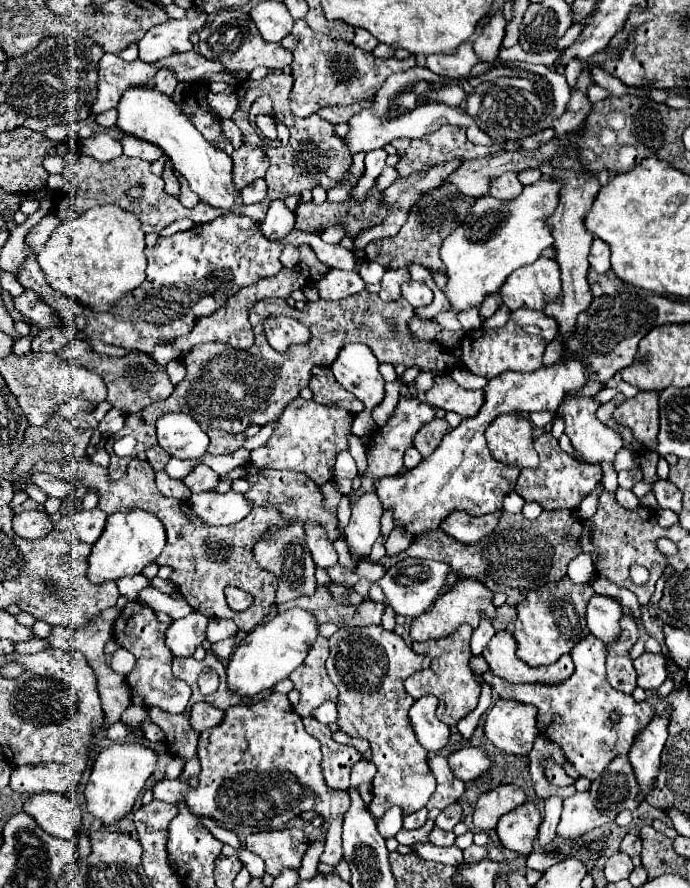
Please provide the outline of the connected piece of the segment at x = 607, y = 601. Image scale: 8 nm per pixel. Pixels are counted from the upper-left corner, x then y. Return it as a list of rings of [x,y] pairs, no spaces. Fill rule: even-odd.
[[[593,594],[591,602],[587,604],[587,628],[593,636],[603,640],[605,644],[613,644],[619,638],[621,616],[623,608],[611,596]]]

